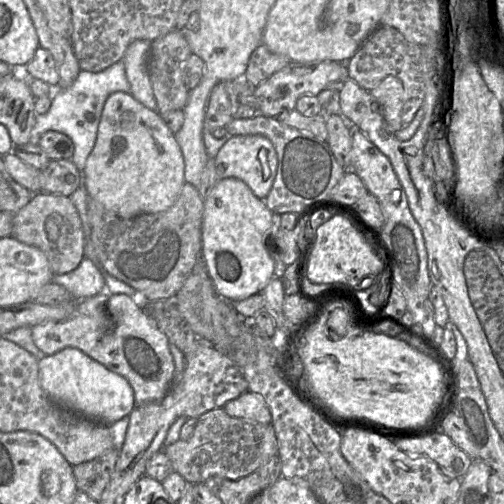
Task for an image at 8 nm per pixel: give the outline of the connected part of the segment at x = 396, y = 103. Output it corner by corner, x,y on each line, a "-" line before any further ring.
387,76
369,92
382,107
384,119
391,130
399,131
403,127
401,111
404,104
401,80
395,76

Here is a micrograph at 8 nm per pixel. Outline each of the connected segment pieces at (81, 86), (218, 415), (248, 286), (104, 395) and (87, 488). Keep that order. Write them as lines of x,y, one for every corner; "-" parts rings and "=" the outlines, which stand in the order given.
123,60
114,63
100,72
81,70
70,87
66,89
54,88
48,111
35,116
35,123
30,132
29,143
37,143
40,136
49,130
67,135
74,144
74,153
71,160
83,174
87,157
96,141
104,103
110,94
117,91
130,93
130,85
126,77
=
215,408
202,414
196,421
194,431
189,439
178,440
164,446
162,450
168,457
173,471
180,474
188,484
204,483
211,477
238,480
256,471
272,457
278,455
278,440
273,425
249,422
229,416
223,408
=
234,177
219,179
203,200
202,256
217,293
229,302
261,293
274,277
274,260
265,246
265,232
271,227
272,213
244,181
=
64,348
38,359
39,383
56,405
83,417
112,424
136,407
134,392
121,375
108,370
77,348
=
109,450
99,457
73,466
73,475
78,491
99,501
114,470
118,451

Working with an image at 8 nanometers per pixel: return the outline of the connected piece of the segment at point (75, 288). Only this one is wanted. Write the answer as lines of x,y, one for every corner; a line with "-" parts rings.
83,258
76,269
68,273
54,275
52,281
66,288
73,299
80,301
100,294
106,287
104,277
94,263

